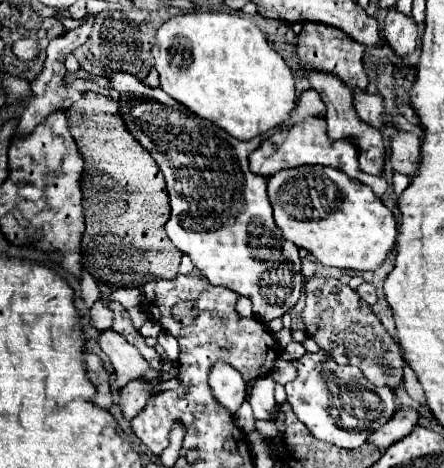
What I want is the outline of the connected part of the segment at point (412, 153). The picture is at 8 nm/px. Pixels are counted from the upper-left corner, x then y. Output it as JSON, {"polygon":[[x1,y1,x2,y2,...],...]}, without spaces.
{"polygon":[[401,132,401,134,391,134,391,166,393,170,413,176,417,172,417,162,419,162,419,146,421,140,415,134]]}

